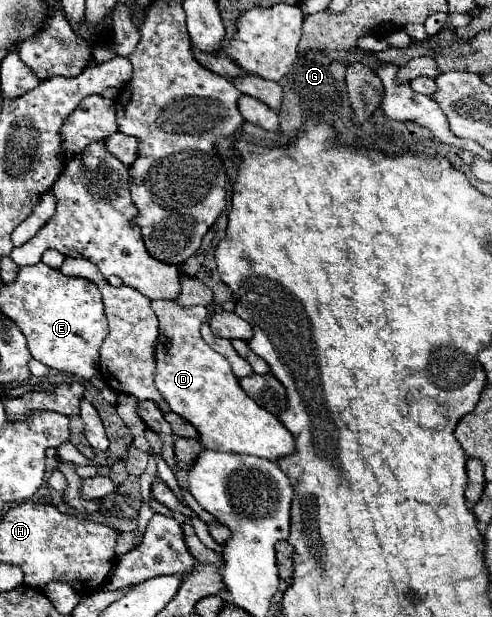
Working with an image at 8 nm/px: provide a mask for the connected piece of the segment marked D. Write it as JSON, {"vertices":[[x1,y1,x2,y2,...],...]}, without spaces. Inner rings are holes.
{"vertices":[[155,301,153,311,159,319,159,339,155,347,155,387,169,403,169,409,195,425,201,445,213,451,245,453,277,461,295,449,295,441,285,425,261,409,233,377,231,363,215,353,201,337,201,323,207,321,207,307,181,307,177,301]]}

